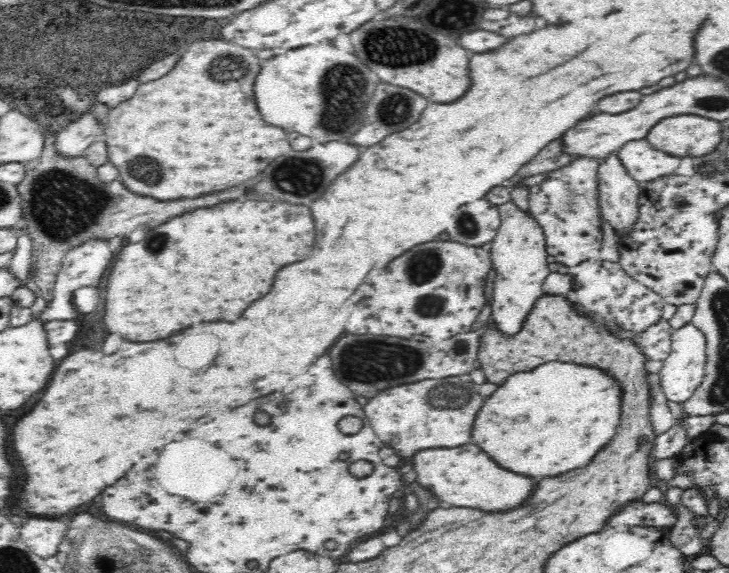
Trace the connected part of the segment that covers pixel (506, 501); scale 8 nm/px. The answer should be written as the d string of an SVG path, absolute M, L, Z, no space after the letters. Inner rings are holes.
M474 444L418 452L412 462L418 472L418 482L430 488L440 498L440 502L446 502L454 508L474 508L488 514L512 512L528 504L538 488L538 482L534 478L500 468L482 448Z

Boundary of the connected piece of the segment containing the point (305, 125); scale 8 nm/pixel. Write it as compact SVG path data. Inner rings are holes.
M322 41L322 44L318 44L318 46L290 50L290 52L284 52L280 56L266 60L254 82L254 98L256 98L262 118L272 126L280 126L284 130L312 136L318 143L336 140L348 141L354 132L358 132L362 128L366 100L370 100L370 97L374 96L379 82L379 79L374 80L374 76L370 76L370 70L356 56L346 54L346 52L338 50L336 46Z

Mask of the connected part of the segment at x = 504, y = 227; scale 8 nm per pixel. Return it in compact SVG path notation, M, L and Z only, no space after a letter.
M512 201L498 205L498 209L501 223L494 240L487 247L496 270L491 316L498 328L512 335L519 331L535 300L543 293L545 279L551 272L546 260L549 255L546 250L546 235L538 219L529 210L521 210Z

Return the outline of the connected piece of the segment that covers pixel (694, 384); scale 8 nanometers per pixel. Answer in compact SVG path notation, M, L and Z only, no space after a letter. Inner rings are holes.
M687 322L684 326L675 329L671 336L670 354L658 365L655 371L659 374L659 383L665 397L681 404L690 399L700 386L704 376L706 376L706 335L698 329L692 322Z

